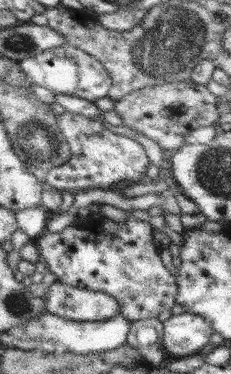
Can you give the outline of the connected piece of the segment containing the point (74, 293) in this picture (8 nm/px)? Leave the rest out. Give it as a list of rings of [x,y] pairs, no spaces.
[[[57,280],[47,292],[46,310],[83,322],[107,321],[122,312],[117,298],[105,292],[87,290]]]

